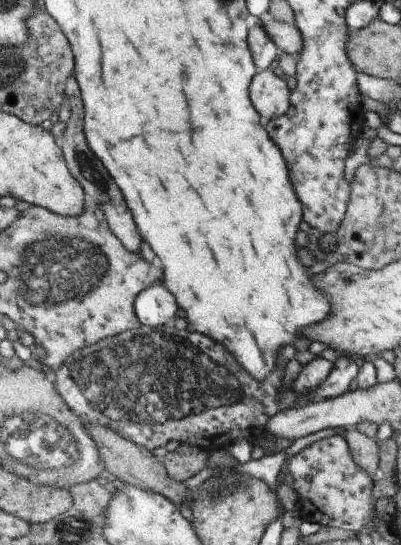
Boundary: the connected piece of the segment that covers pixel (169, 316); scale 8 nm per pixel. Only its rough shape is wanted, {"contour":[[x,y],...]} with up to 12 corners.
{"contour":[[151,286],[136,302],[142,325],[159,327],[179,314],[167,286]]}

